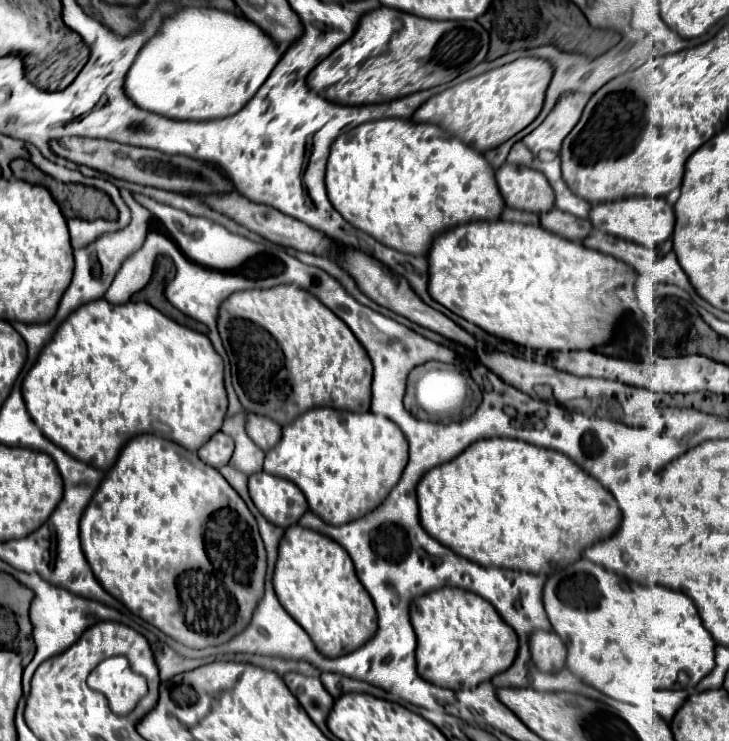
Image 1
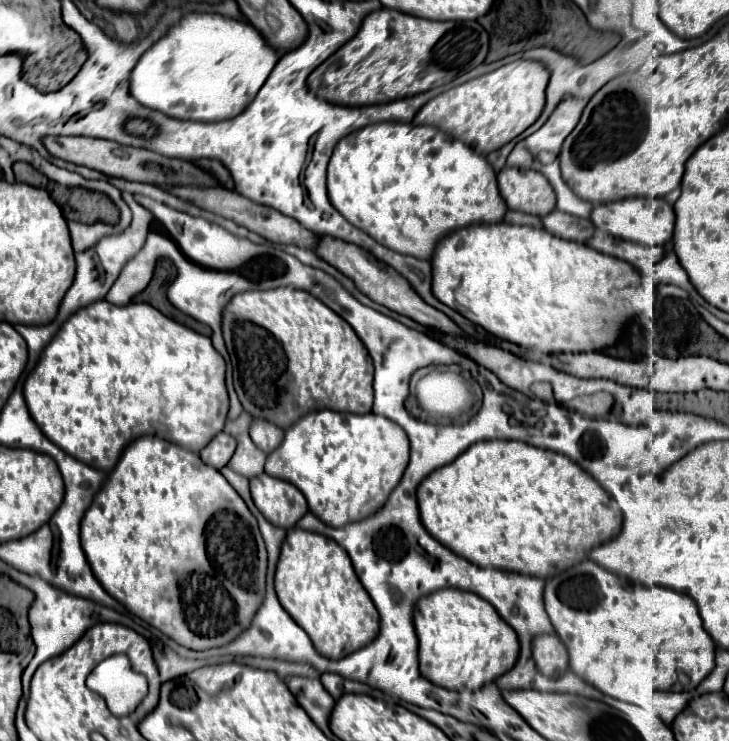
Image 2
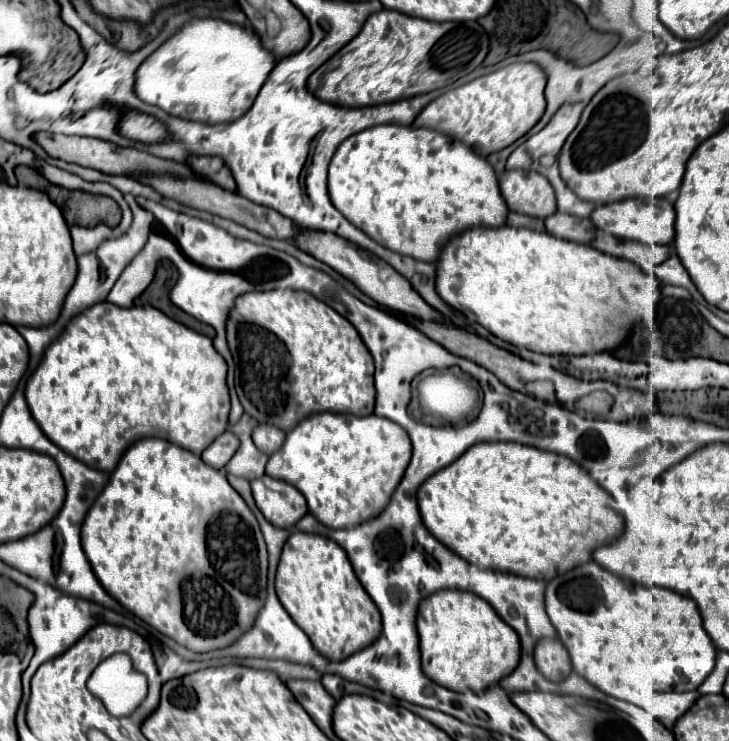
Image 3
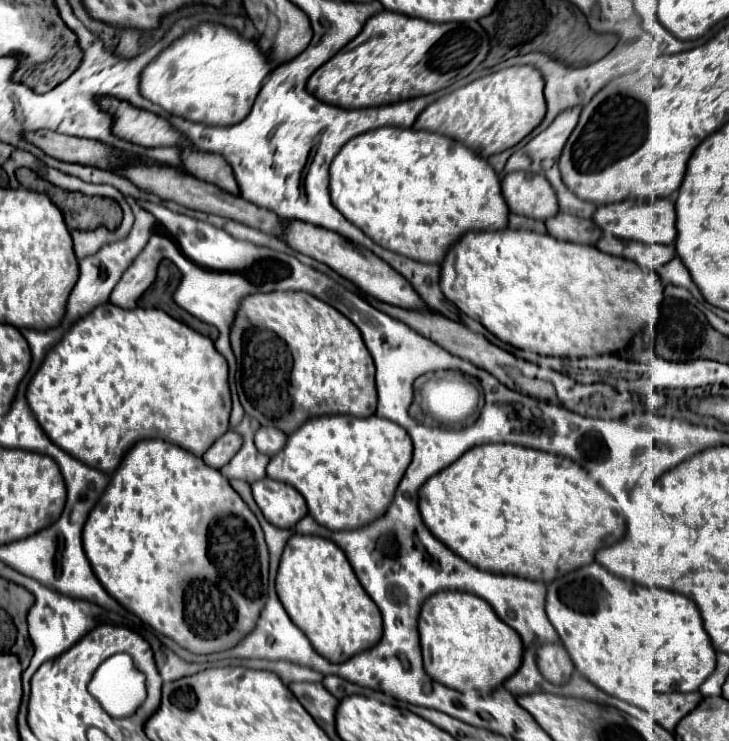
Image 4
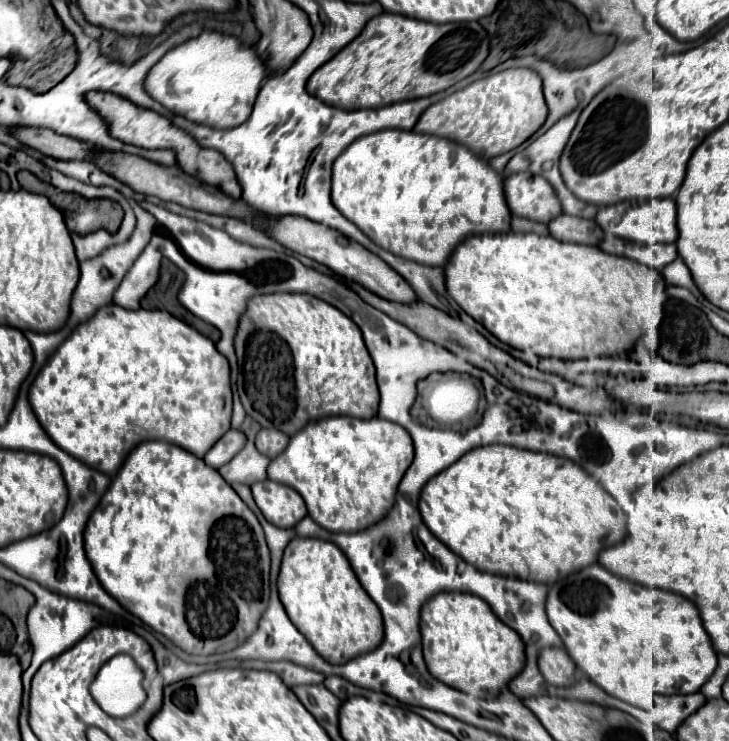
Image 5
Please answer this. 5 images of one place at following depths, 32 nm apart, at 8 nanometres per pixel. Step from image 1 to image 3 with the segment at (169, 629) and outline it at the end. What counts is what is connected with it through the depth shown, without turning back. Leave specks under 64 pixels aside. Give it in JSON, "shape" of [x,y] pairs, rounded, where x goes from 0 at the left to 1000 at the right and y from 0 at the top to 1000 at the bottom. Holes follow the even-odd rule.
{"shape":[[[195,591],[173,607],[115,702],[112,740],[132,780],[154,807],[263,880],[318,872],[346,848],[365,810],[368,745],[351,696],[302,634],[280,626],[274,615],[219,591]]]}

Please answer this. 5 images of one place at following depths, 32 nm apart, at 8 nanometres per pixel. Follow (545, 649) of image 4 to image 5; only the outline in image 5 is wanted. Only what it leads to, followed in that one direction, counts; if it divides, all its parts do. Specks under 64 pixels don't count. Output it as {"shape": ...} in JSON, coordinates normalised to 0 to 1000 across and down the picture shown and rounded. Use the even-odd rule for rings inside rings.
{"shape":[[[746,874],[738,888],[738,899],[743,912],[760,926],[785,926],[790,918],[790,899],[768,874]]]}

